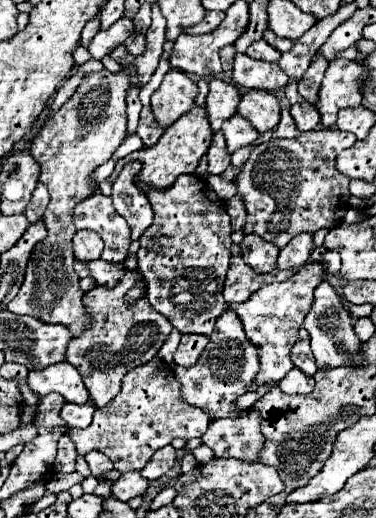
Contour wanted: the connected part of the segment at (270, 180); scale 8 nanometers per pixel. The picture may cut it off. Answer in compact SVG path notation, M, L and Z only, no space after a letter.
M322 128L302 132L292 140L274 138L256 146L236 178L238 194L244 198L248 212L244 232L258 234L278 248L284 248L302 232L314 234L320 228L334 228L342 224L350 200L350 178L336 170L334 160L354 142L356 136L350 132Z

